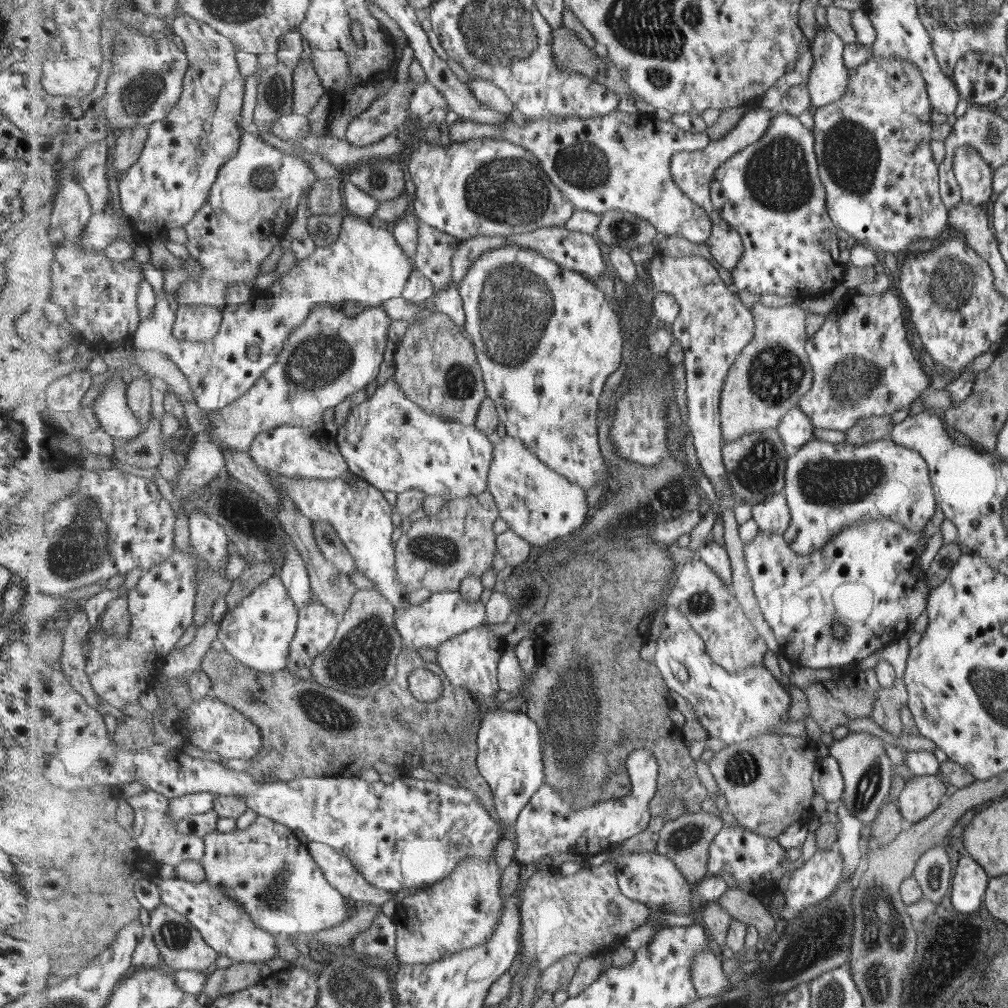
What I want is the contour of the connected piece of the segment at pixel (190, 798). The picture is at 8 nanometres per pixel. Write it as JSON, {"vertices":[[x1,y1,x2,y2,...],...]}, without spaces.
{"vertices":[[196,792,172,798,168,805,168,815,171,815,173,823,179,824,187,816,205,814,214,808,217,796,215,792]]}

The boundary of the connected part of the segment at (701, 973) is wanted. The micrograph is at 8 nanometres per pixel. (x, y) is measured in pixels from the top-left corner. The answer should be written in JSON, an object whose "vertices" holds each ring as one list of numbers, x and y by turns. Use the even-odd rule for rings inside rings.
{"vertices":[[701,951,693,961,693,984,699,997,717,997,729,991,733,984,723,972,723,960,719,960,711,951]]}

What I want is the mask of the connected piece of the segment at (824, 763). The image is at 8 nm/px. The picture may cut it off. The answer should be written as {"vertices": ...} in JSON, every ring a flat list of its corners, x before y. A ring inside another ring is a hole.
{"vertices":[[828,756,819,762,812,781,816,792,829,802,842,800,846,789,844,773,839,761,833,756]]}

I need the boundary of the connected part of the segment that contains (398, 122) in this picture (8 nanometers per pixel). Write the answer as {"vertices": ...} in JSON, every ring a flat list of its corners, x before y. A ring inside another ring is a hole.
{"vertices":[[406,45,401,49,403,54,398,61,395,70,395,82,389,88,389,93,379,97,373,104,366,109,365,112,356,116,347,125,348,131,346,132,346,140,351,145,369,146,382,142,387,136,399,133,403,127,406,119,408,118,408,102,409,96,405,96,405,87,409,84,409,64,414,57,414,51,411,46]]}

